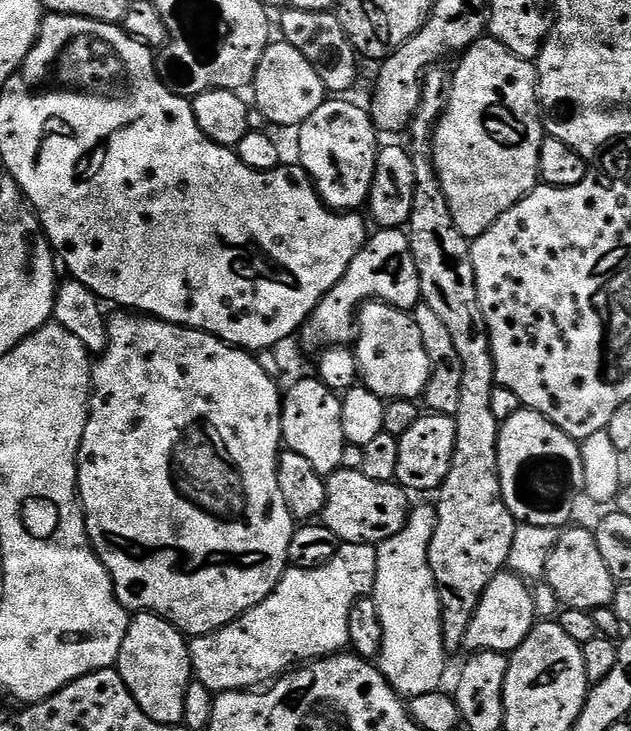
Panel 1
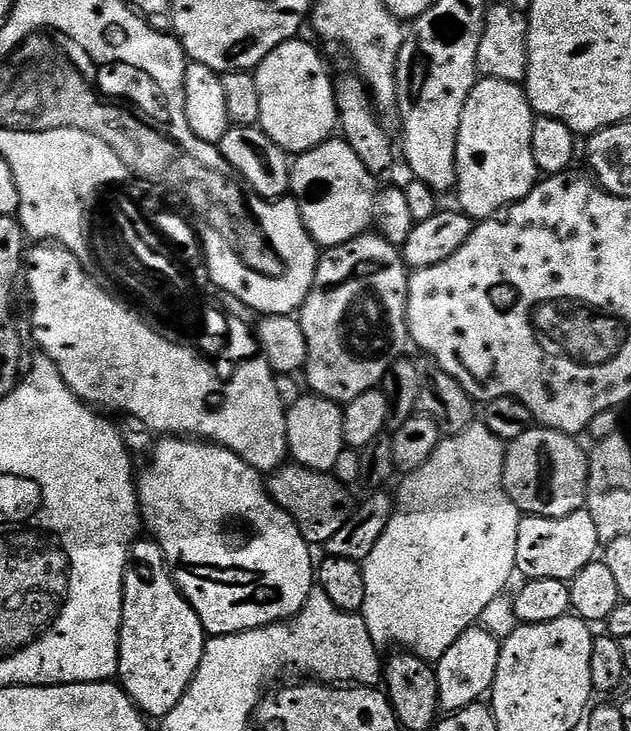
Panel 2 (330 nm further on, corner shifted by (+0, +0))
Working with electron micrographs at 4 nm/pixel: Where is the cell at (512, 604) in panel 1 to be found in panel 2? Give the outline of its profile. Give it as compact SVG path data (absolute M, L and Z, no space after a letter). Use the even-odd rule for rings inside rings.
M473 626L464 631L450 650L435 661L436 681L438 682L438 698L441 709L451 714L475 704L481 698L487 697L492 691L492 683L498 670L501 641L484 628Z

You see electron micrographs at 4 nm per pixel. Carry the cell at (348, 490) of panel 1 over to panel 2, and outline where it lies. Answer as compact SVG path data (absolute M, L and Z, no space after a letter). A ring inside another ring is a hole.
M288 462L267 477L266 487L272 501L298 526L302 538L310 546L322 546L348 521L354 500L348 497L349 489L326 472L315 472L298 463Z

